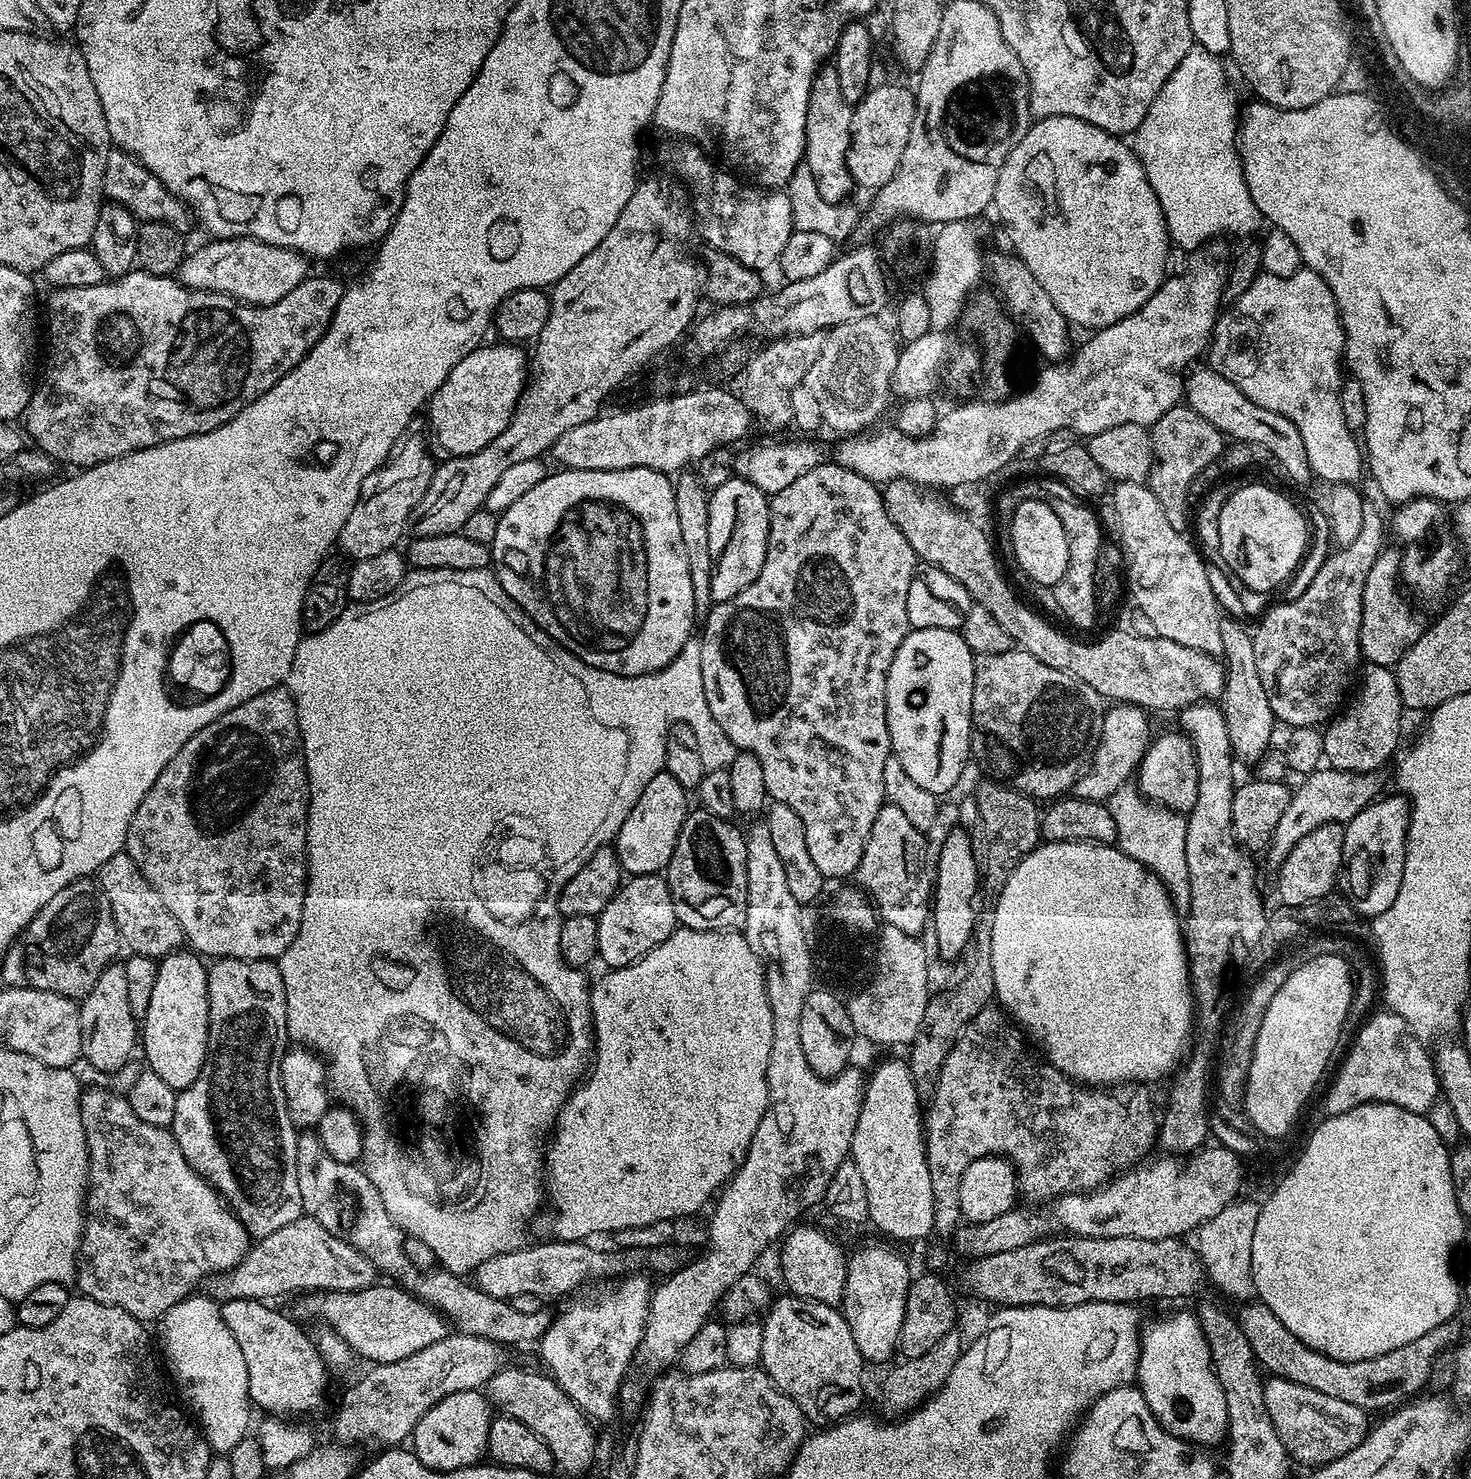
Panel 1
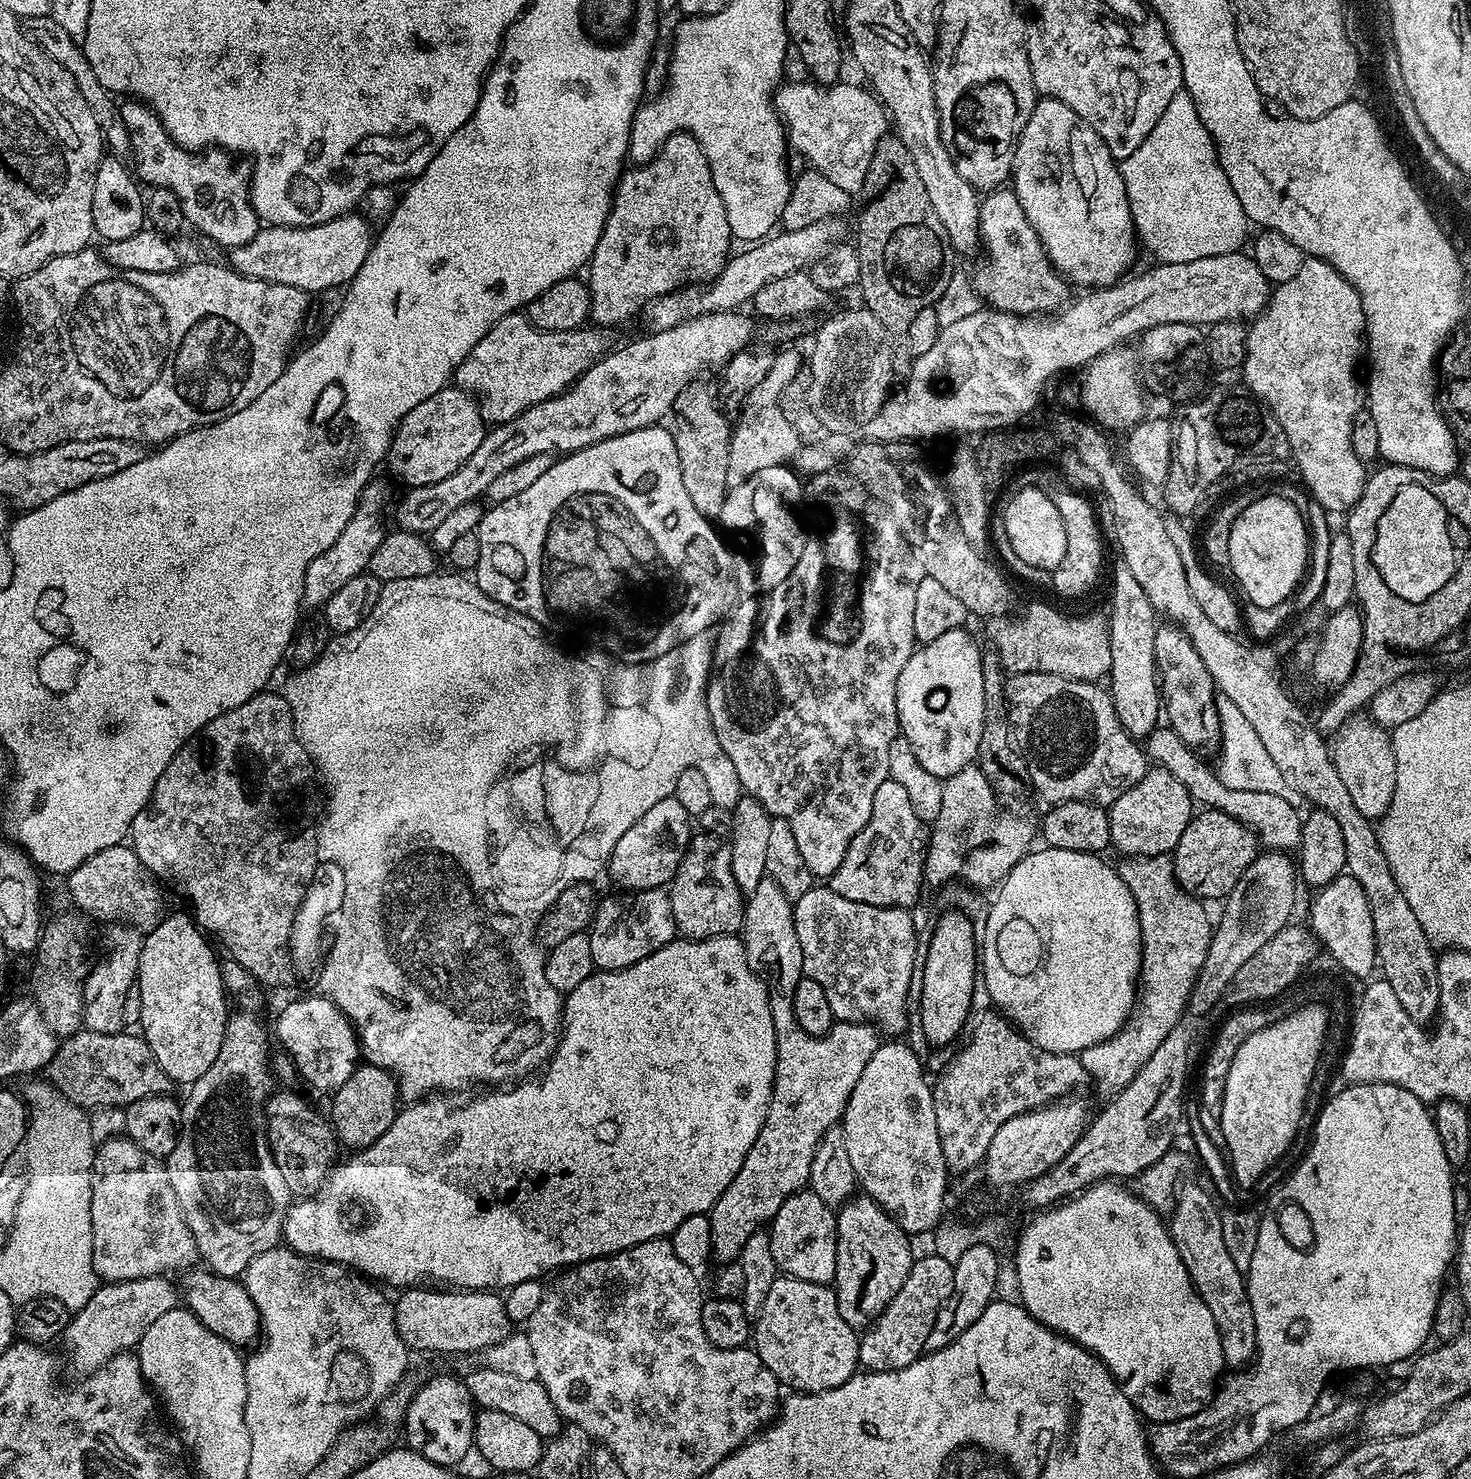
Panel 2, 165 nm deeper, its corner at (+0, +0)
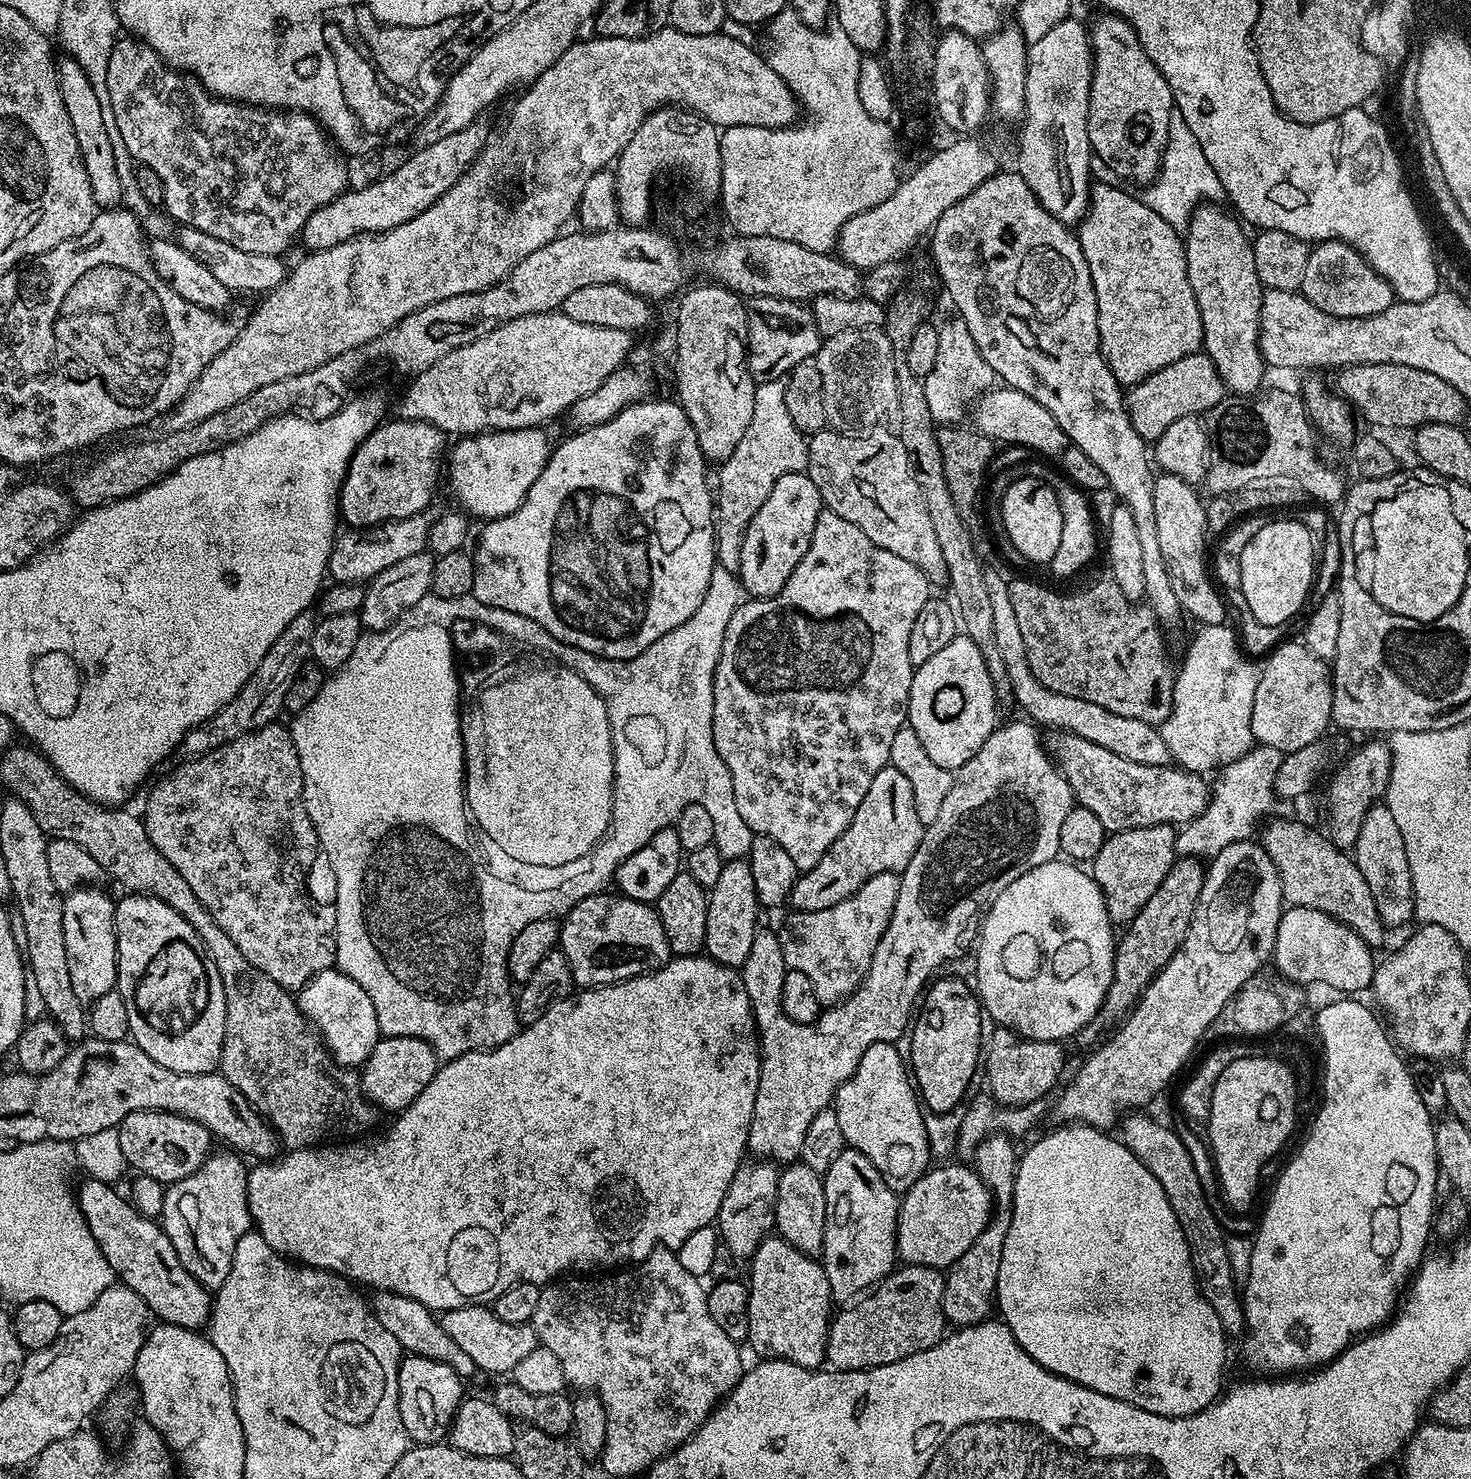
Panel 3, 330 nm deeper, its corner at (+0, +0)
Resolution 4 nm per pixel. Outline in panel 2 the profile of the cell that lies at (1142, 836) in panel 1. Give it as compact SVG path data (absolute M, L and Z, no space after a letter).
M1133 856L1131 858L1124 858L1119 861L1118 871L1120 877L1126 882L1126 886L1130 890L1130 894L1134 894L1134 902L1136 903L1136 909L1138 910L1138 922L1140 923L1140 979L1138 984L1138 999L1136 1001L1136 1007L1132 1010L1132 1015L1128 1017L1123 1028L1111 1036L1109 1040L1103 1040L1098 1042L1094 1046L1086 1046L1086 1050L1082 1050L1078 1055L1082 1062L1082 1070L1086 1070L1089 1081L1094 1085L1097 1084L1102 1091L1105 1092L1105 1097L1115 1097L1116 1093L1120 1092L1128 1083L1130 1083L1142 1070L1142 1066L1146 1066L1146 1062L1150 1062L1150 1056L1158 1050L1158 1046L1162 1046L1162 1042L1166 1042L1166 1038L1177 1022L1182 1018L1184 1009L1188 1006L1188 996L1192 992L1192 987L1196 981L1196 976L1200 973L1200 968L1204 965L1204 959L1208 953L1208 947L1212 941L1212 934L1214 931L1213 917L1208 917L1205 901L1197 900L1195 896L1192 896L1186 890L1182 890L1182 886L1176 880L1174 874L1174 866L1171 859L1168 856Z

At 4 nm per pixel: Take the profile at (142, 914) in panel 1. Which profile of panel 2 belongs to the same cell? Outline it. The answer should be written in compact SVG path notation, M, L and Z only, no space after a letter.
M127 843L115 844L98 854L88 856L82 866L67 873L68 896L88 916L105 920L108 926L147 925L157 919L160 892L152 873L142 866L138 854Z

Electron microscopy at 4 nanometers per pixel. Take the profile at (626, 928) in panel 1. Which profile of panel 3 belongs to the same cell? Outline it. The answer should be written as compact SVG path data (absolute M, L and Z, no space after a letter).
M608 895L582 898L562 916L558 948L566 962L570 962L573 981L581 989L600 988L604 984L643 976L667 964L672 956L660 913L652 904L631 900L629 896Z

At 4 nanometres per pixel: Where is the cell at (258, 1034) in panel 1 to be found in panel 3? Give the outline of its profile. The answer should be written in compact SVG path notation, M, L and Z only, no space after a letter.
M213 1151L194 1174L167 1185L160 1211L163 1230L174 1242L174 1250L178 1250L178 1262L209 1290L226 1282L234 1262L234 1246L254 1224L248 1209L249 1165L244 1165L235 1151L224 1151L228 1152Z

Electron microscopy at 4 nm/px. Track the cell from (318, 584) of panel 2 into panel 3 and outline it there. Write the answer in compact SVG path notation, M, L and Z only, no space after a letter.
M311 611L298 614L298 618L294 618L294 622L290 622L290 626L282 630L282 634L278 634L278 642L274 642L274 646L266 650L266 658L262 658L258 670L250 674L246 686L242 686L240 693L229 704L222 706L222 710L218 710L214 718L210 718L206 723L192 728L185 734L182 748L183 751L188 751L189 757L201 756L234 738L244 736L247 732L256 732L260 728L265 728L279 717L276 715L284 712L286 690L290 682L294 682L300 667L309 663L312 654L317 621L317 617L312 615Z

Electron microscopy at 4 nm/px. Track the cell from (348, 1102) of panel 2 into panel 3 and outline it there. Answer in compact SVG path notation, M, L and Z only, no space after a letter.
M385 1036L376 1043L374 1050L364 1060L359 1069L360 1084L364 1088L365 1097L375 1104L377 1109L384 1108L391 1114L403 1112L426 1086L430 1086L430 1078L434 1078L438 1067L438 1057L434 1049L425 1040L409 1036Z

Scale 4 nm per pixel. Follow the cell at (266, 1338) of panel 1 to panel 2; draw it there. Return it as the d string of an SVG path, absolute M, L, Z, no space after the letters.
M211 1270L196 1271L189 1271L183 1277L185 1280L184 1288L182 1284L182 1300L188 1311L195 1314L198 1322L206 1326L206 1330L218 1334L218 1338L237 1346L248 1343L251 1345L261 1335L262 1329L258 1306L244 1289L243 1283L231 1276L218 1276Z

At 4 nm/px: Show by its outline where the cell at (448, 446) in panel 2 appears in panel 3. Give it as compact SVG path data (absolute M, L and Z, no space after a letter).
M402 420L381 423L356 447L356 453L348 463L344 481L340 487L339 515L349 529L363 530L374 524L387 524L389 520L401 520L427 513L428 503L436 492L436 483L442 480L442 461L446 456L445 433L433 424L421 420Z

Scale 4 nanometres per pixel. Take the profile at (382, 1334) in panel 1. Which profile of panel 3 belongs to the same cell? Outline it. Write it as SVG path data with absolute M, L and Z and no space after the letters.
M482 1304L455 1308L443 1313L439 1321L446 1334L450 1334L454 1342L458 1342L459 1348L470 1354L470 1362L474 1362L481 1373L484 1371L511 1374L514 1366L518 1366L518 1362L522 1362L522 1358L526 1358L526 1354L530 1354L530 1350L538 1346L536 1331L532 1329L531 1323L502 1322L502 1318L498 1318L491 1307Z

